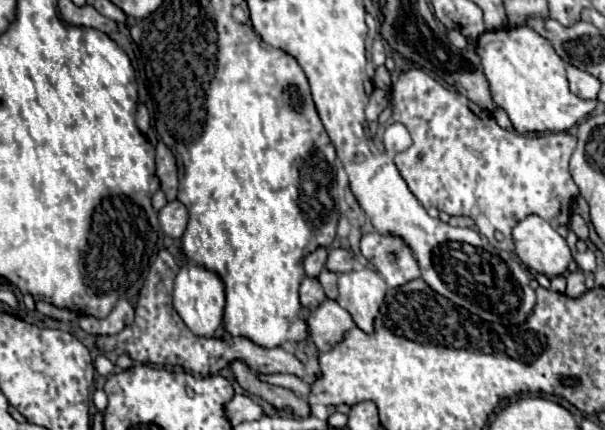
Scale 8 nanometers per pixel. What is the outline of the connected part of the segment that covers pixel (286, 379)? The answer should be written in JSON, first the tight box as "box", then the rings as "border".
{"box":[257,374,310,395],"border":[[[258,374],[257,377],[274,386],[281,386],[292,390],[295,393],[308,395],[310,388],[298,377],[290,374]]]}

